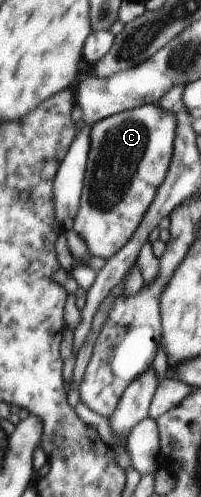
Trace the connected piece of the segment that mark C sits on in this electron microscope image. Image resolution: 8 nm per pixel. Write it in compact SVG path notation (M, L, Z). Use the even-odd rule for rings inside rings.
M145 104L119 112L94 125L82 202L78 216L74 218L74 230L88 244L92 256L104 260L111 259L130 242L131 236L138 230L139 224L158 194L158 188L166 179L174 151L175 131L174 113L162 112L157 104Z

